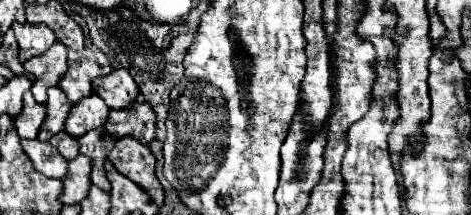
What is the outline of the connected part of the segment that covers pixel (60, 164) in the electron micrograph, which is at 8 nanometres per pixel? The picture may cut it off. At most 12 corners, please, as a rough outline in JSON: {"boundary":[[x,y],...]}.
{"boundary":[[22,139],[42,175],[62,179],[66,159],[48,141]]}

